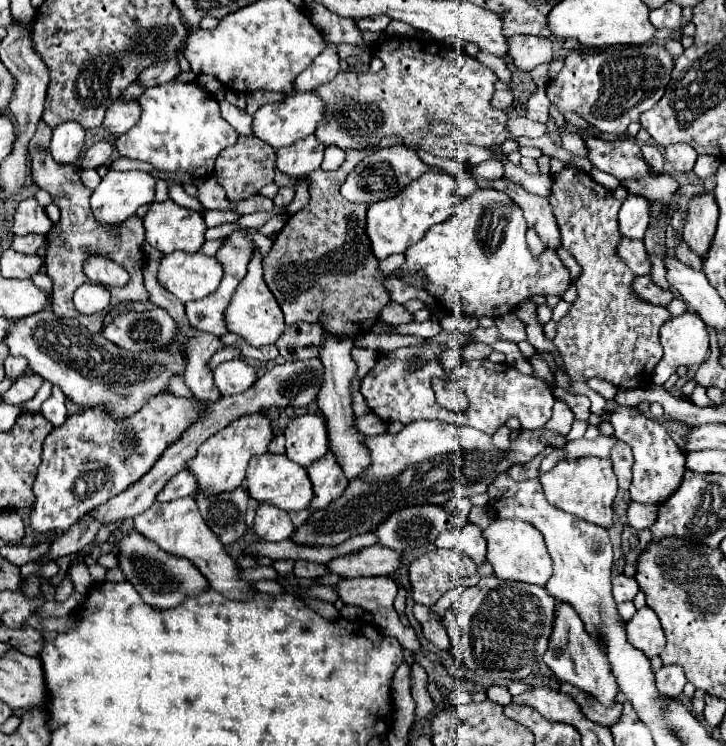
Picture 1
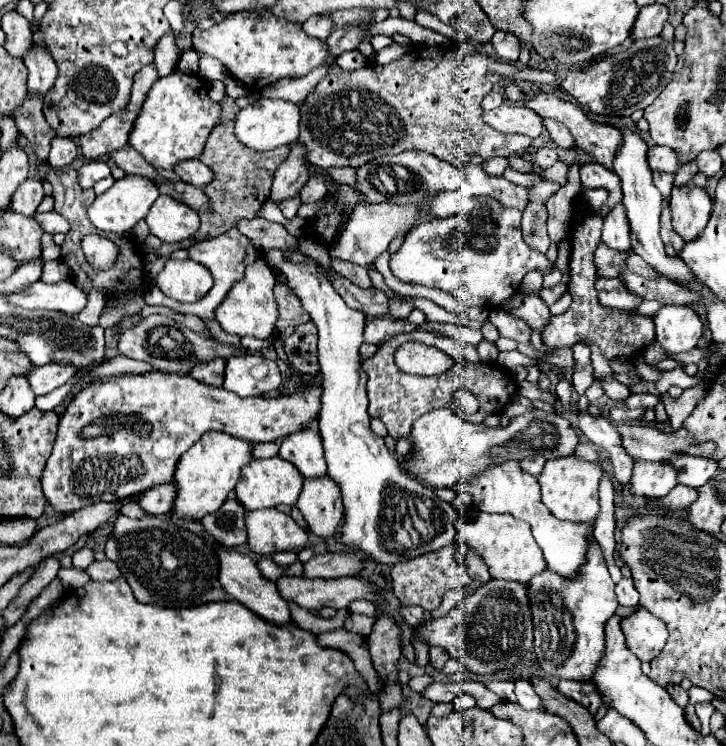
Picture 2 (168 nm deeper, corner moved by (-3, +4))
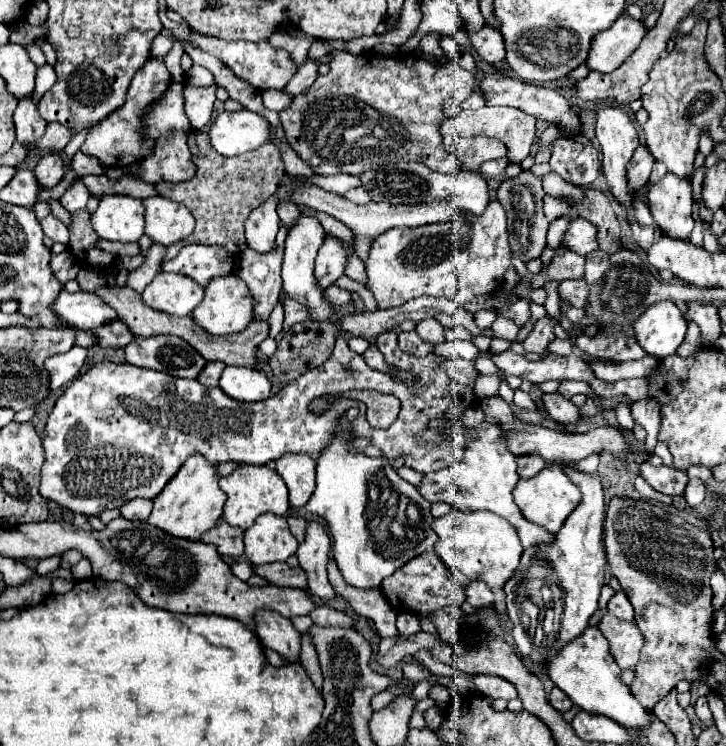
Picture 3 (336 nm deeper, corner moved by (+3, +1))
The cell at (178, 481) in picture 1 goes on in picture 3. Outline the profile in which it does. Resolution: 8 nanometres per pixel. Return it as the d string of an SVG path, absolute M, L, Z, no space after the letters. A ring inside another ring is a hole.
M134 498L134 502L126 502L124 506L120 506L122 516L128 520L148 520L148 516L152 514L152 500L148 498Z

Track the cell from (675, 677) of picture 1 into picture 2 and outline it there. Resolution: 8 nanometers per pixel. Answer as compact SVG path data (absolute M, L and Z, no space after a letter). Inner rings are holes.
M668 685L668 687L666 687L666 691L668 691L668 693L670 693L670 697L676 701L676 705L678 705L678 707L686 709L686 705L688 705L688 693L686 693L680 685Z

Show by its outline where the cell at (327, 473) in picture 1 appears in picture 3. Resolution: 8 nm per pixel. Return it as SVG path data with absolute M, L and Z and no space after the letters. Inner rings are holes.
M310 520L306 526L306 540L300 544L296 556L300 566L308 574L308 590L326 602L334 600L336 596L326 576L328 552L330 552L330 536L326 528L318 520Z

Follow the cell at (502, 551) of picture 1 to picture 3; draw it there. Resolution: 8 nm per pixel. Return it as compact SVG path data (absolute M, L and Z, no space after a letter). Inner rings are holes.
M452 510L450 514L436 518L434 530L440 536L436 552L442 558L442 562L470 580L480 578L490 588L502 588L518 570L524 546L518 538L518 530L498 514L490 514L486 510Z

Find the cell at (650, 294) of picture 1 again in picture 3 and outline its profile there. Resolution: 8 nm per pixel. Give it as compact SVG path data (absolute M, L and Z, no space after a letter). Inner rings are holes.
M566 280L566 282L560 282L558 284L558 292L560 292L562 300L568 300L568 302L572 302L578 308L588 306L588 294L590 292L588 292L586 280Z

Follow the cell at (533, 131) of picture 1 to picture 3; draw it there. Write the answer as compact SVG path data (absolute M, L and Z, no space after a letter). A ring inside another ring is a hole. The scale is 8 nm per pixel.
M484 106L478 110L466 110L460 116L454 116L444 122L442 126L442 139L444 148L462 160L459 139L476 137L478 134L490 136L502 140L508 148L508 160L510 162L520 162L530 154L530 146L536 142L536 118L530 114L524 114L518 108L502 108L502 106ZM452 136L455 136L455 143L452 143ZM457 137L457 138L456 138Z

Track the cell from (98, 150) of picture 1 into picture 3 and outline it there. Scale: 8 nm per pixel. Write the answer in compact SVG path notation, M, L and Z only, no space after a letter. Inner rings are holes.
M76 178L74 184L72 184L72 186L64 192L64 196L60 198L60 204L62 204L68 212L74 212L74 210L84 208L86 202L88 202L88 198L90 198L90 192L88 192L86 184L84 184L80 178Z

